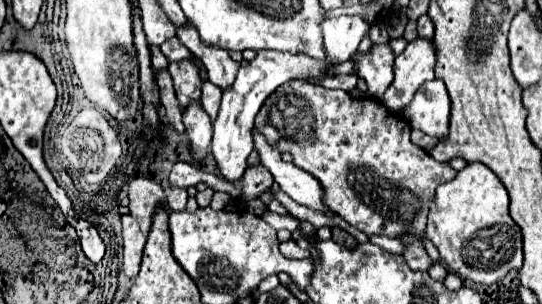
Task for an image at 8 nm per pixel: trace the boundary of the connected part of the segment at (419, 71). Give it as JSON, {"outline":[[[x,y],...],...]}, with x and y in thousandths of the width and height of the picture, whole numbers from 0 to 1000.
{"outline":[[[771,118],[768,132],[753,138],[745,171],[731,184],[727,270],[701,322],[701,336],[731,375],[742,368],[745,349],[756,342],[771,283],[801,257],[801,211],[804,211],[804,151],[797,132]]]}

